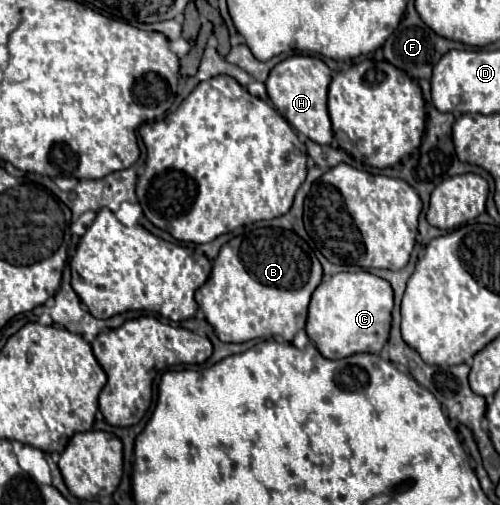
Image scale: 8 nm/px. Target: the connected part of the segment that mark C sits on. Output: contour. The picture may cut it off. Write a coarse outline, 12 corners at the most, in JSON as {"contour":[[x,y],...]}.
{"contour":[[337,273],[313,293],[305,331],[327,359],[379,353],[391,285]]}

